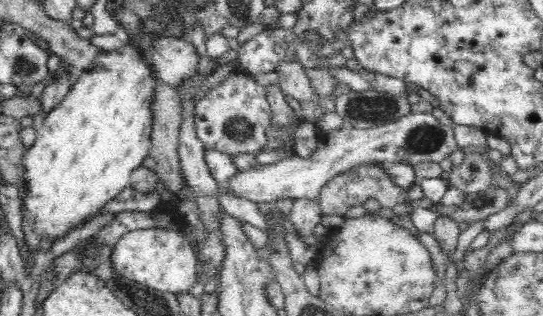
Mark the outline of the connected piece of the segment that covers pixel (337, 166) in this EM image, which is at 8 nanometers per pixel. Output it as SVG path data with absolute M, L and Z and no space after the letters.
M409 113L397 121L383 123L369 129L344 126L327 135L321 135L317 150L303 159L298 156L238 172L222 186L222 193L232 193L239 199L259 203L274 203L279 199L315 199L322 187L334 176L369 162L395 162L417 165L423 162L441 162L458 147L453 128L442 126L429 113Z

